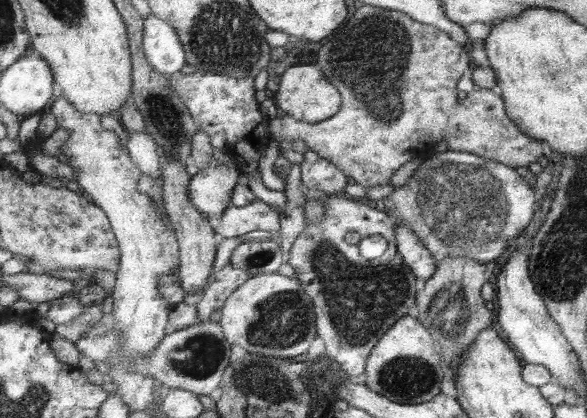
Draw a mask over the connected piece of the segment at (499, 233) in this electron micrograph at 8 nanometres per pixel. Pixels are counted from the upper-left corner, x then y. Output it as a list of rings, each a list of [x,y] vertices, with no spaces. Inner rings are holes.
[[[447,150],[434,157],[424,156],[423,163],[405,185],[394,188],[390,195],[375,204],[402,218],[402,222],[416,232],[416,236],[433,252],[439,263],[446,258],[464,256],[478,260],[480,264],[494,264],[493,261],[508,250],[510,240],[518,238],[538,214],[536,200],[536,190],[518,174],[518,170],[468,151]]]

